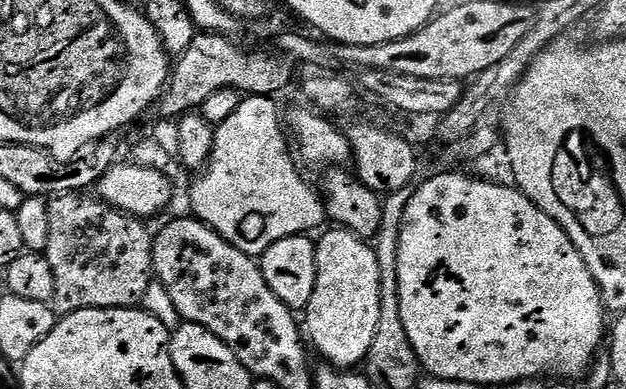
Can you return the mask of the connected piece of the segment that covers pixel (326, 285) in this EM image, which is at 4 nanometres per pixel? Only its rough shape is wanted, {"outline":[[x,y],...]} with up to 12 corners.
{"outline":[[345,228],[317,239],[304,334],[323,363],[363,365],[380,264]]}

